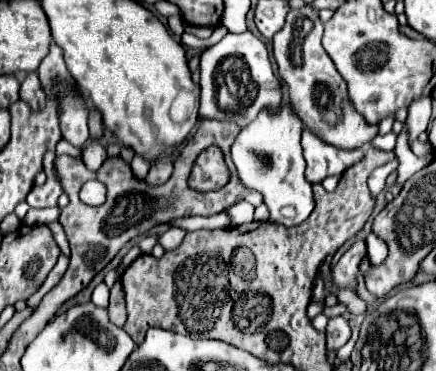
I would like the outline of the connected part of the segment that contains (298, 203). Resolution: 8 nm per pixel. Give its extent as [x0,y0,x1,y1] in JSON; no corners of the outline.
[231,103,315,227]

